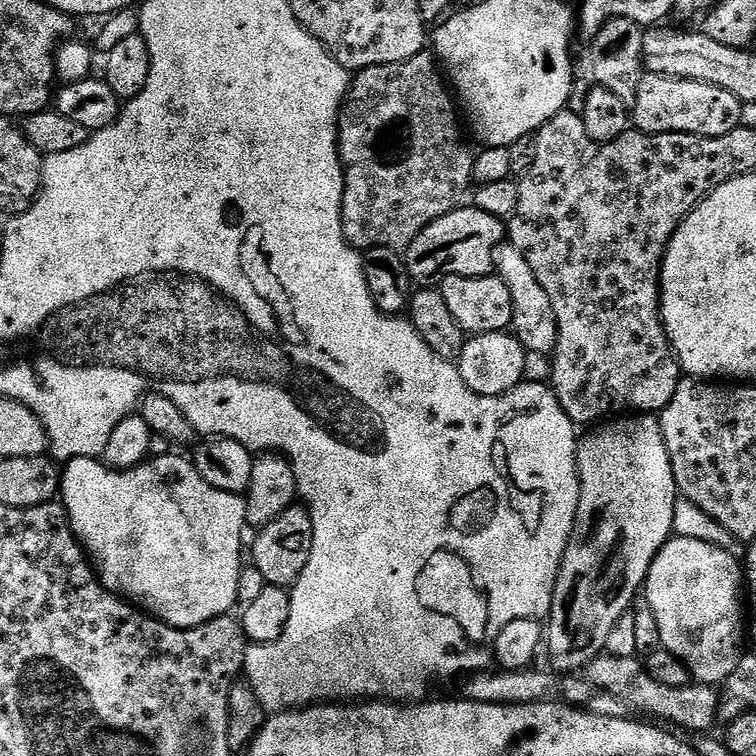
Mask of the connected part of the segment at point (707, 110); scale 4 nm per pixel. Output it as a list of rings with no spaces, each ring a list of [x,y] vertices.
[[[648,72],[638,82],[636,100],[630,106],[630,120],[638,132],[685,132],[695,136],[721,136],[741,127],[744,105],[730,90],[697,80],[670,78]]]

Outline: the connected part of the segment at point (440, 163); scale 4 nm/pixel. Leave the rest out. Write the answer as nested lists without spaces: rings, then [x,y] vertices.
[[[431,51],[419,52],[406,62],[361,68],[351,77],[338,121],[338,151],[344,166],[342,230],[353,248],[389,248],[403,253],[430,222],[465,203],[464,195],[474,184],[474,152],[464,145],[456,112],[458,116],[453,93]]]

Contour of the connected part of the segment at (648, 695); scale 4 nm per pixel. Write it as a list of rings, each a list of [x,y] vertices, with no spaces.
[[[601,654],[587,665],[586,678],[594,682],[594,686],[606,690],[606,694],[622,698],[629,709],[638,708],[650,716],[658,716],[662,720],[678,724],[688,732],[708,734],[718,724],[720,694],[713,685],[689,682],[682,686],[662,686],[662,682],[654,682],[654,678],[650,678],[647,667],[636,656],[614,658]]]

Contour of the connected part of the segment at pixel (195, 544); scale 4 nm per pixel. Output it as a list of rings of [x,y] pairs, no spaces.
[[[169,454],[149,459],[147,462],[139,464],[137,468],[120,472],[117,468],[110,468],[107,464],[91,456],[74,458],[63,465],[59,495],[62,497],[64,509],[68,512],[72,533],[80,541],[80,547],[90,557],[94,571],[100,577],[101,586],[108,592],[113,592],[121,600],[127,600],[129,604],[147,612],[150,616],[155,616],[163,624],[169,624],[175,628],[197,628],[214,618],[229,615],[233,611],[232,607],[237,607],[238,578],[242,567],[240,543],[244,540],[244,528],[246,529],[248,524],[246,499],[243,495],[223,492],[210,486],[210,483],[202,478],[191,459],[183,460],[176,454]]]

